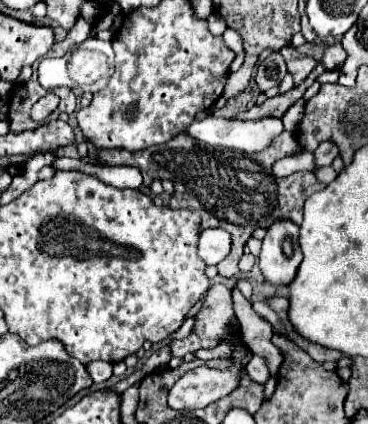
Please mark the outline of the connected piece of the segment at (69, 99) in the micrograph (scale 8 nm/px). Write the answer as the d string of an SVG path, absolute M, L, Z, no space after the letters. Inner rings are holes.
M56 88L54 92L60 96L60 106L58 106L58 110L54 110L54 112L50 114L50 120L58 120L58 116L60 116L62 112L72 114L74 108L76 108L76 96L74 96L74 92L72 92L70 88Z

